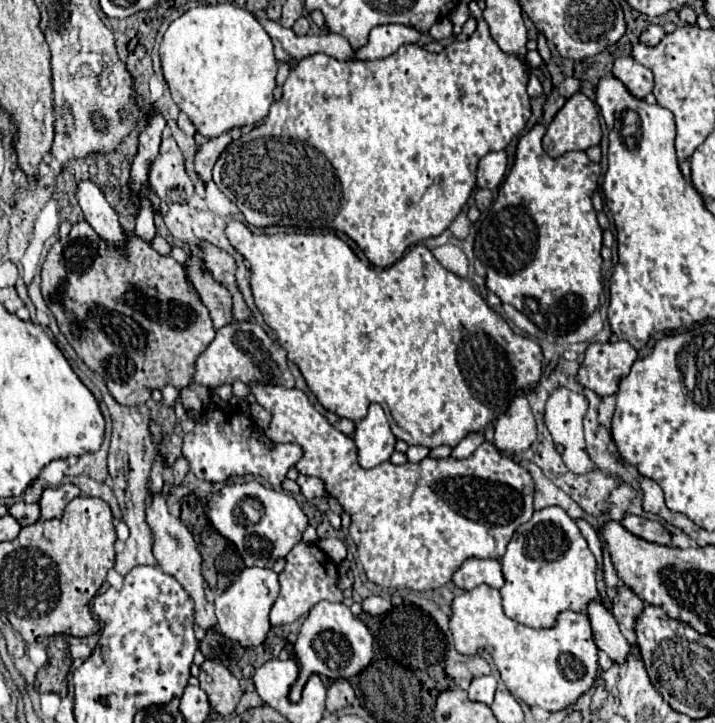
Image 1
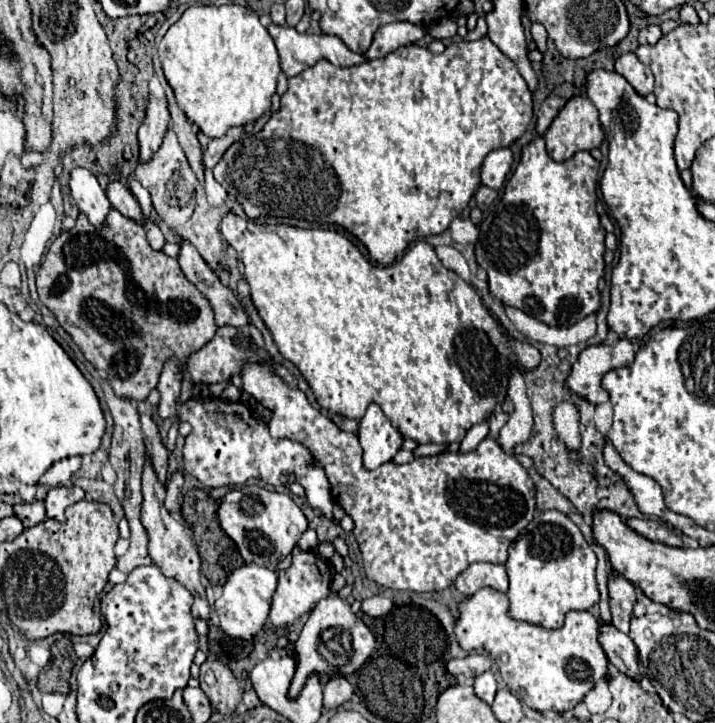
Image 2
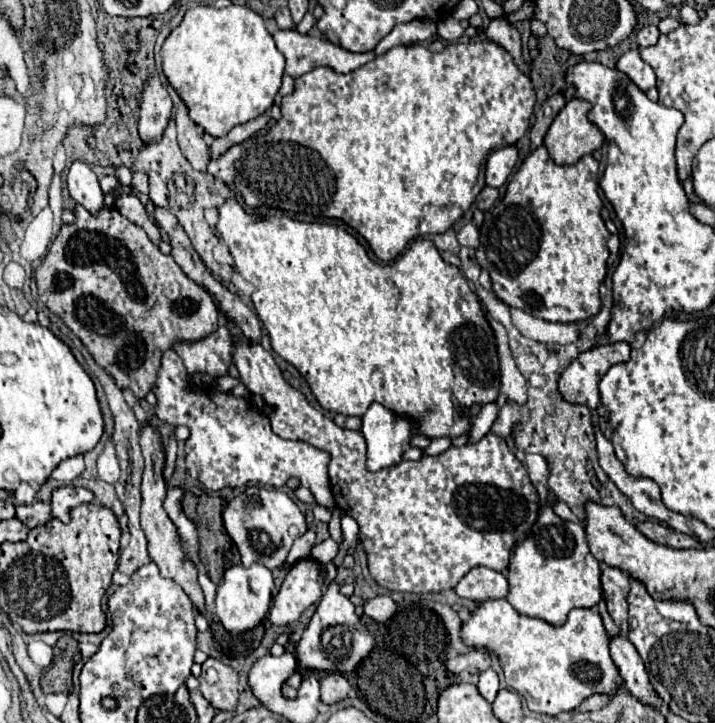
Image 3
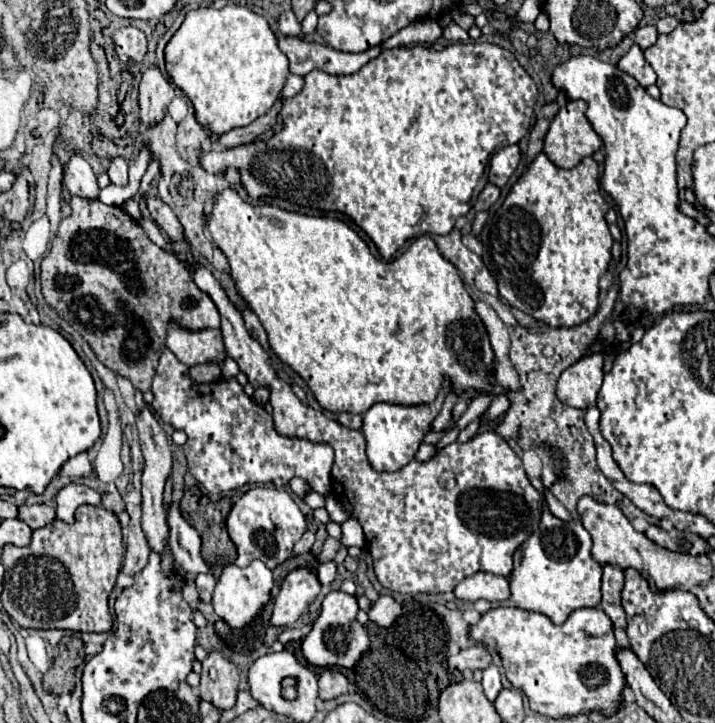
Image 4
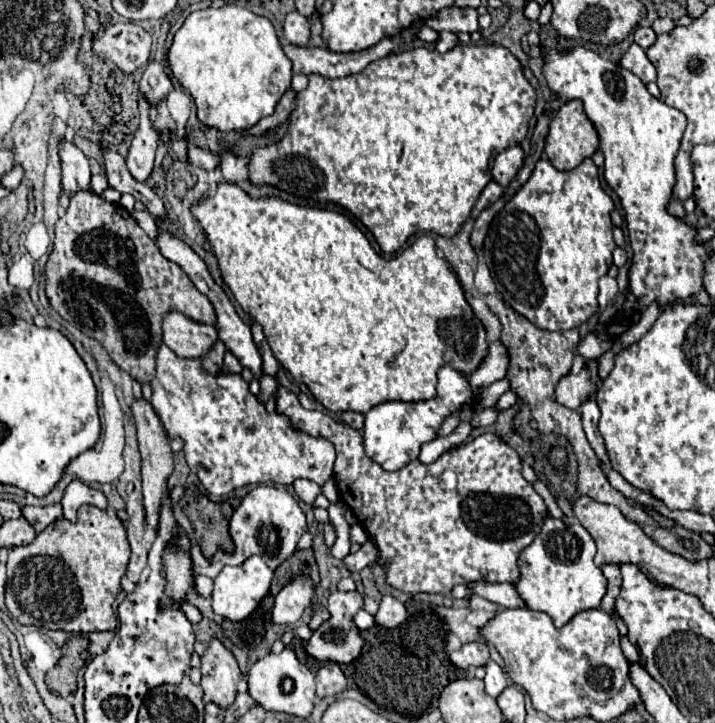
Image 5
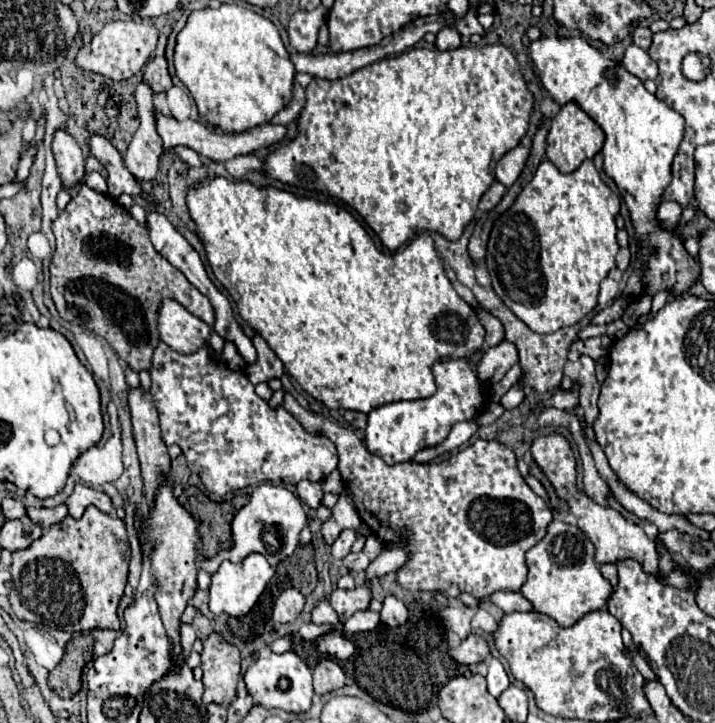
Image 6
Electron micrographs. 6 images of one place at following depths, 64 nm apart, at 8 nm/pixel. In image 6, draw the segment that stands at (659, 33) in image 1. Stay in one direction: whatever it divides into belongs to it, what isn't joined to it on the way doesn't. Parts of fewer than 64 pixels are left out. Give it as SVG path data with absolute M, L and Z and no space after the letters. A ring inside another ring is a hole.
M638 26L636 30L634 30L634 34L632 34L632 40L634 40L634 44L636 46L640 46L642 50L648 50L650 48L650 44L652 44L652 30L648 28L648 26Z

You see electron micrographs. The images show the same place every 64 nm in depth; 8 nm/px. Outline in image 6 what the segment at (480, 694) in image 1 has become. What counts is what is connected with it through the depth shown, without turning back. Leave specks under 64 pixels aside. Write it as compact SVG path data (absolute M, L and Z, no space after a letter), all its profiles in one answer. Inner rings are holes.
M490 658L490 660L488 660L486 682L488 682L488 692L490 692L494 698L498 698L498 696L510 686L508 674L506 674L504 666L500 664L500 660L496 660L496 658Z

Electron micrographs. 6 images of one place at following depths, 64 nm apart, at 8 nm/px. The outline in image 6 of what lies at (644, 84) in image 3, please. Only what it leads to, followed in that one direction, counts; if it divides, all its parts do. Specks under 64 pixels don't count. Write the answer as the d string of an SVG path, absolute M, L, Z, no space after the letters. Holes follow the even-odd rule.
M630 44L626 48L626 54L622 58L622 66L632 72L634 76L638 76L642 82L644 80L654 80L658 76L658 66L656 62L648 56L646 50L638 48L636 44Z

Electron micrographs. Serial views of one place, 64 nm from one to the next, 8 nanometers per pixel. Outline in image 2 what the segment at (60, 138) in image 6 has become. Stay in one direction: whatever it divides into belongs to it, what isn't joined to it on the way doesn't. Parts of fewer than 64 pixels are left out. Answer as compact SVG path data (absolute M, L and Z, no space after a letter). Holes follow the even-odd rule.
M76 168L70 174L70 190L80 208L86 214L92 226L100 228L106 224L106 216L110 212L110 200L100 188L96 176L86 168Z

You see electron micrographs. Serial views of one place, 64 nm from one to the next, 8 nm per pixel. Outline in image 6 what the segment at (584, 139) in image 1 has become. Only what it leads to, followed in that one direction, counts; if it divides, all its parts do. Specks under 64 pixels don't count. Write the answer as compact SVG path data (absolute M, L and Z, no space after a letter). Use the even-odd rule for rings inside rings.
M568 102L560 108L560 112L550 122L550 132L546 138L546 156L560 172L574 172L586 158L592 158L596 152L602 150L604 132L602 128L576 104Z

